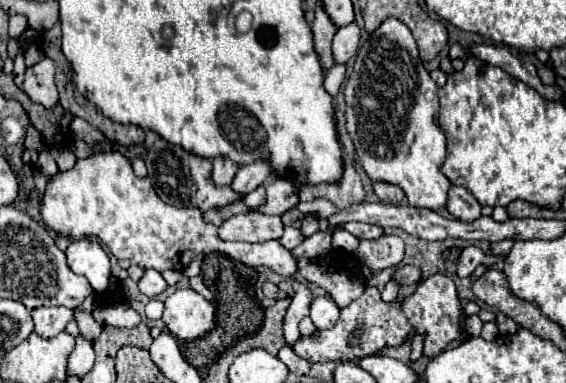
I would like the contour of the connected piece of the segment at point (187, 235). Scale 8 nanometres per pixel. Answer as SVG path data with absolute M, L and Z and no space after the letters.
M94 152L88 158L78 158L74 168L56 172L42 194L40 216L60 236L98 236L116 258L126 258L140 268L184 272L194 256L210 256L216 252L252 268L266 266L284 278L296 274L296 262L292 262L290 250L284 250L278 240L262 244L220 240L218 228L204 220L200 208L176 208L162 202L152 182L138 178L128 158L120 152Z

